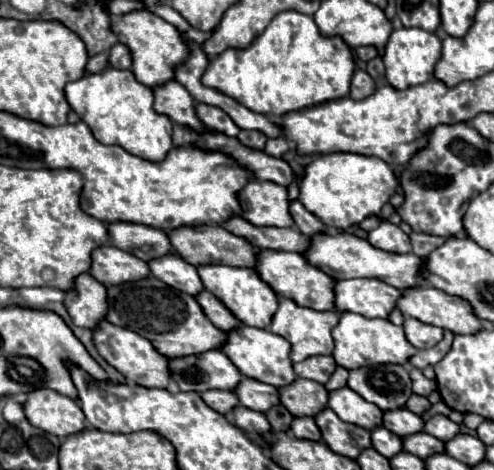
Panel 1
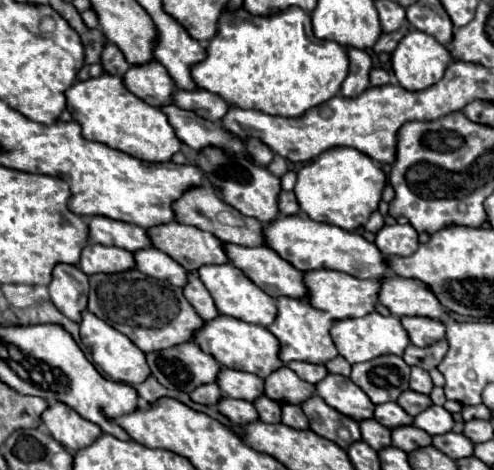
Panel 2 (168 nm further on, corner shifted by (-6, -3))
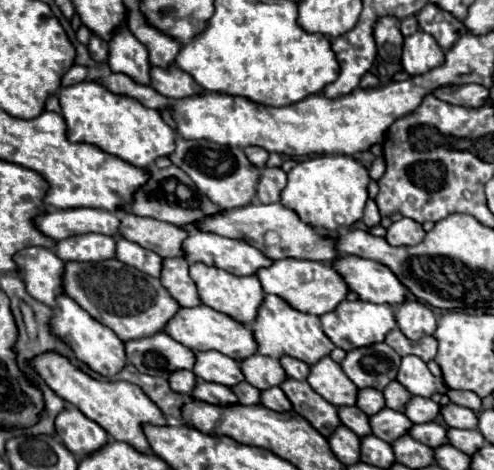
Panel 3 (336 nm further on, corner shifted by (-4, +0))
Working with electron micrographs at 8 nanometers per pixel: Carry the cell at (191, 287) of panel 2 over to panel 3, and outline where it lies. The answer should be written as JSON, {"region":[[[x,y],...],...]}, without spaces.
{"region":[[[165,258],[159,280],[179,306],[191,308],[201,304],[195,282],[189,276],[189,264],[183,258]]]}

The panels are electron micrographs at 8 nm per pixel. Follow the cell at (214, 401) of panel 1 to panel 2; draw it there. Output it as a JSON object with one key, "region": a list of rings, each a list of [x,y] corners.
{"region":[[[215,383],[201,385],[191,393],[191,399],[201,405],[217,405],[221,401],[221,397],[223,397],[223,393],[221,393],[219,385],[215,385]]]}

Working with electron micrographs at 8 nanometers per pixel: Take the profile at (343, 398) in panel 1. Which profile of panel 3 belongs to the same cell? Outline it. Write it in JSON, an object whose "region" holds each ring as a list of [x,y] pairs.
{"region":[[[329,356],[321,358],[309,368],[307,382],[333,406],[353,406],[357,400],[357,386],[345,378],[345,372]]]}

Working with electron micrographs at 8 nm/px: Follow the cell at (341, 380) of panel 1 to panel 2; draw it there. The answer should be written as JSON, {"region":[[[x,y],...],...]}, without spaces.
{"region":[[[343,357],[331,359],[325,367],[329,369],[329,373],[335,373],[335,375],[343,375],[343,377],[349,377],[351,375],[351,365]]]}

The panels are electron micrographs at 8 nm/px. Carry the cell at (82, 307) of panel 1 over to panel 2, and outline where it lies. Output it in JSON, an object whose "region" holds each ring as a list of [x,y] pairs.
{"region":[[[55,265],[49,295],[65,317],[79,323],[81,313],[87,311],[87,275],[75,265]]]}

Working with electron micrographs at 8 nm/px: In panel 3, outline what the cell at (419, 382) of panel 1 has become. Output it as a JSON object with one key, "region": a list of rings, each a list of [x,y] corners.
{"region":[[[419,356],[401,358],[401,366],[397,372],[397,382],[401,382],[413,396],[431,398],[431,394],[447,392],[443,378],[437,378],[429,372],[427,364]]]}

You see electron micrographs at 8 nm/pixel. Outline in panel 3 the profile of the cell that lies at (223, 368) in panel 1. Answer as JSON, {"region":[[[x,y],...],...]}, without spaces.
{"region":[[[165,332],[153,334],[153,338],[125,342],[125,354],[129,364],[133,364],[139,372],[161,378],[179,368],[191,370],[195,364],[193,352],[187,346],[175,342]]]}

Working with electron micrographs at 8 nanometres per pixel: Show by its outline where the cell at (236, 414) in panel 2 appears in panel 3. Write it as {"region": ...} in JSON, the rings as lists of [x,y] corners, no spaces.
{"region":[[[205,380],[197,382],[197,386],[193,388],[193,398],[199,398],[199,400],[209,402],[209,404],[219,404],[219,406],[239,402],[237,396],[227,386],[215,384],[215,382],[205,382]]]}

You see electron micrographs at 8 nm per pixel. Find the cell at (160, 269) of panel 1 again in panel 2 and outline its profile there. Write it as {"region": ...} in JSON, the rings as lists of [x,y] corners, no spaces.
{"region":[[[151,247],[151,249],[143,249],[135,253],[135,263],[137,269],[141,273],[147,273],[149,277],[167,281],[175,287],[183,287],[187,285],[187,269],[183,269],[183,265],[179,265],[175,259],[167,257],[167,253]]]}

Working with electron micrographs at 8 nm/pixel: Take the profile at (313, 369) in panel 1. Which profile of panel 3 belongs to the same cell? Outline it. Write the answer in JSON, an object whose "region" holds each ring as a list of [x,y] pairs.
{"region":[[[285,356],[285,358],[279,358],[279,364],[281,364],[281,368],[285,370],[285,374],[291,376],[291,378],[305,380],[305,378],[309,376],[309,366],[307,366],[305,362],[297,360],[297,358],[289,358],[289,356]]]}

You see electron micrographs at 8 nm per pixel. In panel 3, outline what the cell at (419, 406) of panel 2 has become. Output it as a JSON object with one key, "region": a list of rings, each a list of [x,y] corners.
{"region":[[[397,380],[389,382],[389,386],[385,386],[383,396],[385,396],[385,406],[391,410],[397,410],[397,412],[403,412],[405,402],[411,398],[411,394],[405,390],[405,386],[401,386]]]}

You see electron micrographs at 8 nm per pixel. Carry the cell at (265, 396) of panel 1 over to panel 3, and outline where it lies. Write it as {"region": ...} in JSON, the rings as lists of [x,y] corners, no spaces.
{"region":[[[217,350],[195,352],[193,372],[201,380],[217,382],[223,386],[235,386],[237,382],[243,380],[239,364],[233,358],[217,352]]]}

